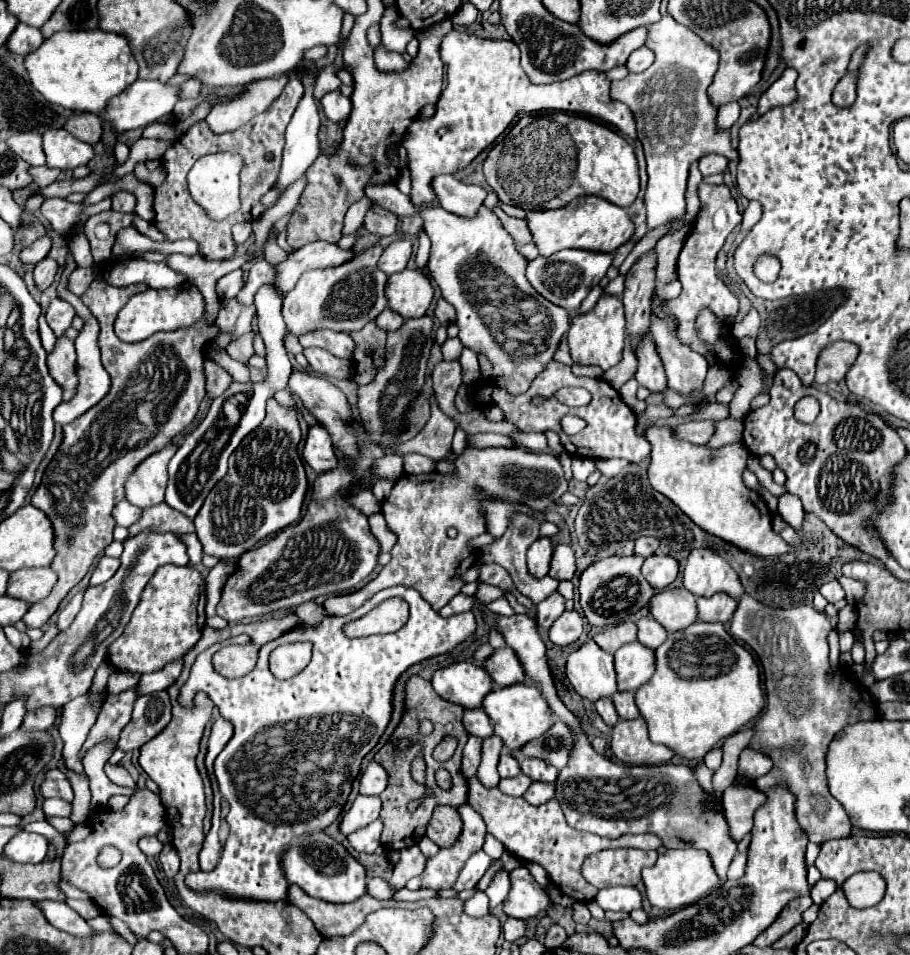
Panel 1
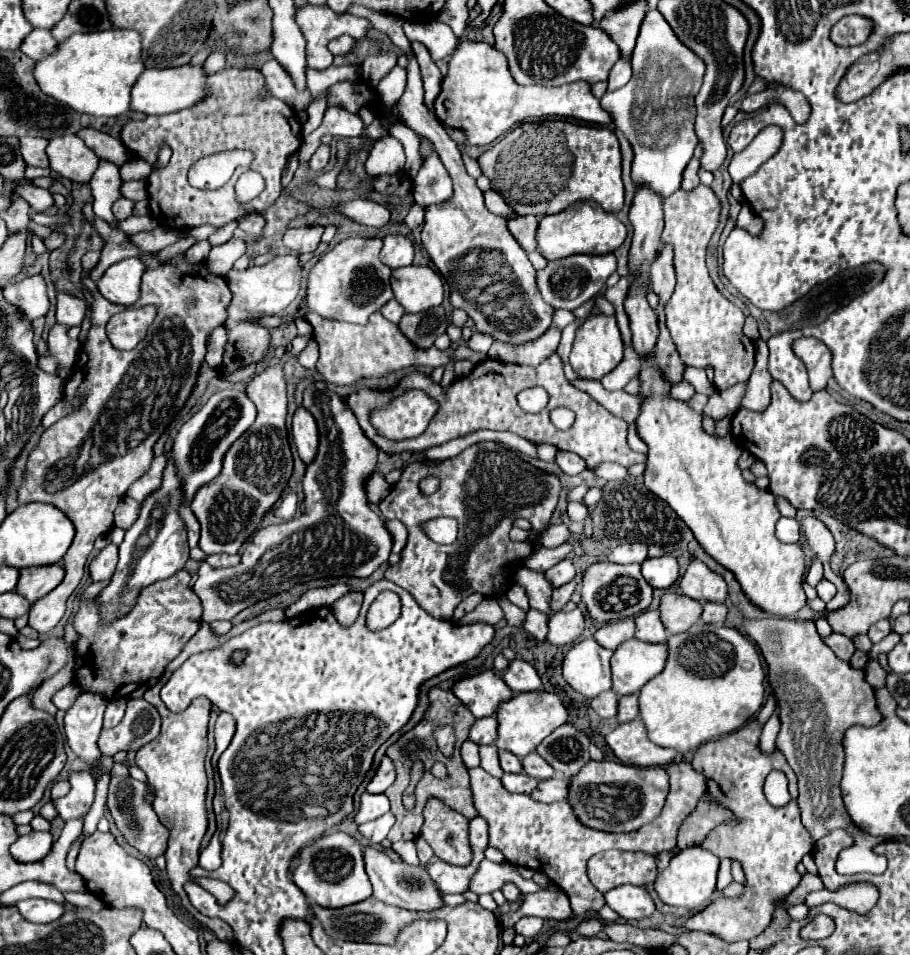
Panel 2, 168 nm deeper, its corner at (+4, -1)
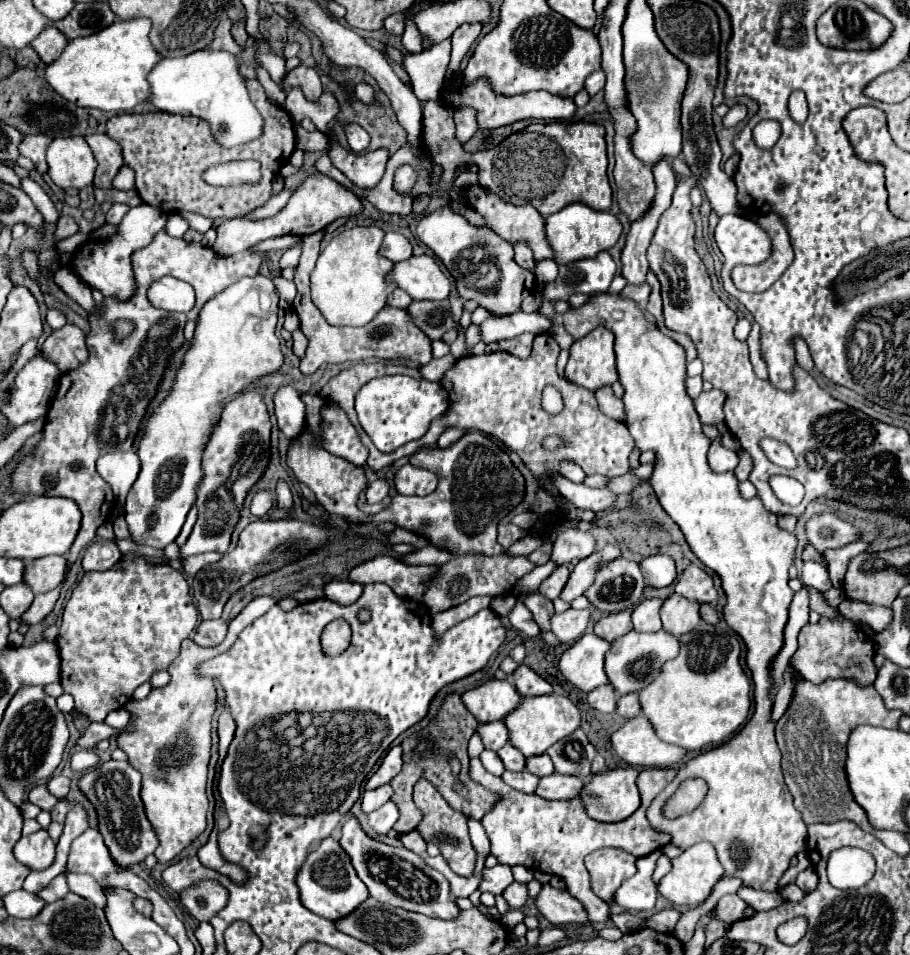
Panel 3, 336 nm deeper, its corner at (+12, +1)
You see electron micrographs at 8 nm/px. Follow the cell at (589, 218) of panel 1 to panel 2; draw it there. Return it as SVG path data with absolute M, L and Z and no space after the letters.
M576 202L554 216L544 216L536 230L538 250L546 260L558 260L572 254L608 254L626 238L626 226L614 212L606 212L596 202Z

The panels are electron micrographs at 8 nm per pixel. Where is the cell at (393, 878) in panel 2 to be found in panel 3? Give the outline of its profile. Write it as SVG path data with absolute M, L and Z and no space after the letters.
M350 816L342 826L340 846L350 856L352 866L358 872L358 878L366 884L370 896L376 898L378 902L420 912L440 920L454 920L460 914L460 908L452 898L450 884L444 878L444 874L430 868L418 854L414 854L404 846L396 848L370 838L354 816Z

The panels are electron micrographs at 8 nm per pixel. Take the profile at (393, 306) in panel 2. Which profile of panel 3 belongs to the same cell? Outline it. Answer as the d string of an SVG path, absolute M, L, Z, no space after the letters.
M394 290L390 296L388 296L388 306L392 308L408 308L408 304L412 302L412 298L404 292L404 290Z

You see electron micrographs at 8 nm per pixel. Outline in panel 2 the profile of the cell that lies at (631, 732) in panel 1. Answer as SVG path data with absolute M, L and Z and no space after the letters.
M640 718L616 726L606 736L606 744L622 764L630 766L666 766L678 754L672 748L662 748L650 742Z

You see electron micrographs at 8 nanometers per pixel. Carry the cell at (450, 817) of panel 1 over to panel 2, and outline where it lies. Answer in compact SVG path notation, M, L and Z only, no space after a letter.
M430 798L424 808L420 838L424 838L434 854L448 864L466 866L472 858L468 844L468 818L450 810L436 798Z

